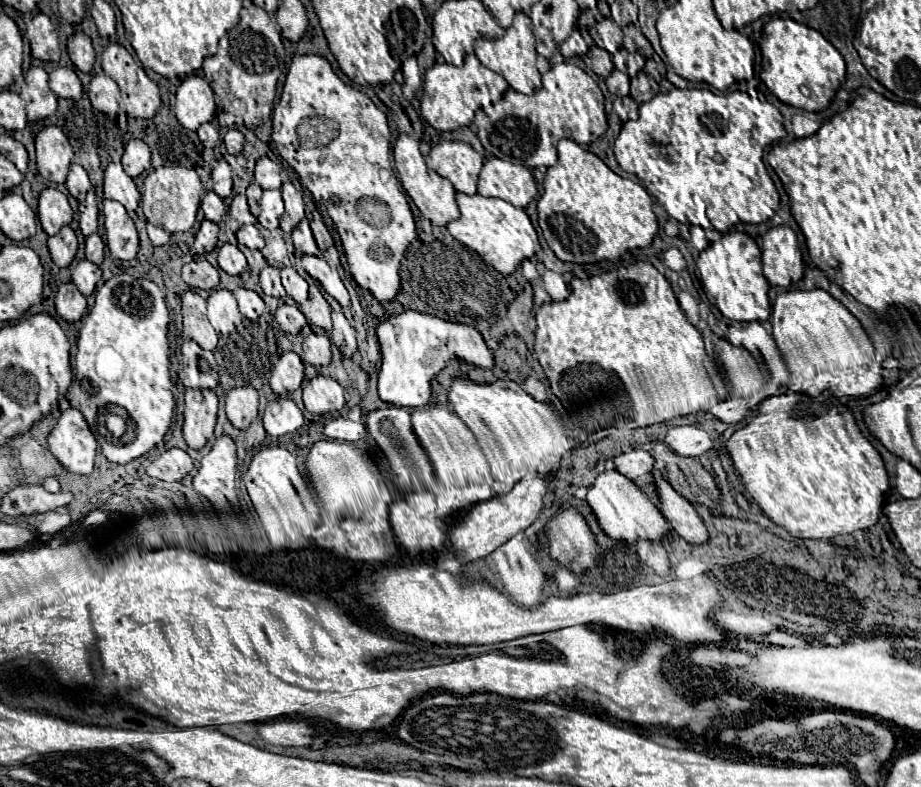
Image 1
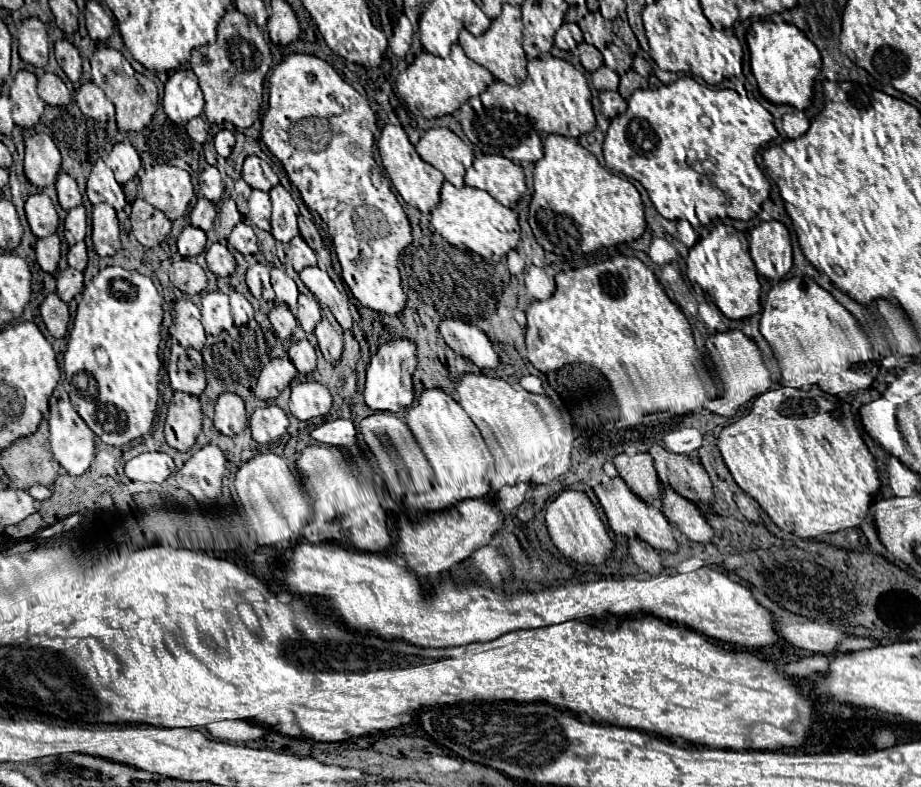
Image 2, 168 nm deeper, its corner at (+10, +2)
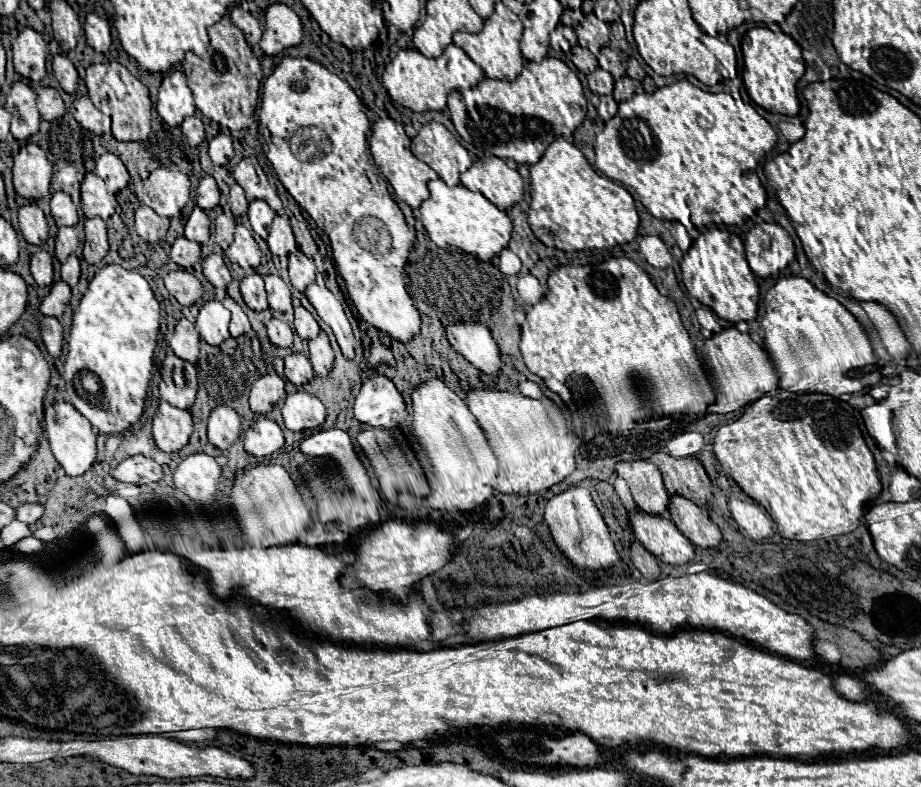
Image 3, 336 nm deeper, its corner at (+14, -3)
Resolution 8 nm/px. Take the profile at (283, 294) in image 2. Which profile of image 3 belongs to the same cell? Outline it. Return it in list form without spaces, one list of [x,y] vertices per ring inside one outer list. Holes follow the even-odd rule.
[[[273,274],[265,276],[265,290],[267,290],[269,306],[273,310],[277,310],[277,312],[293,312],[289,286],[279,276],[273,276]]]

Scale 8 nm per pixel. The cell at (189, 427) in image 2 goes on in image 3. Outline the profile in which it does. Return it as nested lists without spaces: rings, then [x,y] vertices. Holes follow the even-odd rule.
[[[169,402],[159,404],[159,410],[153,418],[153,438],[163,452],[179,452],[185,448],[191,432],[193,418],[189,410],[175,408]]]

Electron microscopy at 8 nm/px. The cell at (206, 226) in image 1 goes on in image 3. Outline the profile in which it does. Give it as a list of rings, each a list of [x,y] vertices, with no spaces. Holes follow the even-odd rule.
[[[181,236],[173,242],[169,258],[181,268],[189,268],[189,266],[193,266],[195,262],[201,260],[201,246],[197,242],[187,240],[187,238]]]

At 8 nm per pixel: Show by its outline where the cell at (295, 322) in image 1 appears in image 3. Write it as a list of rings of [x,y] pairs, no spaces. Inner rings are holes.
[[[271,318],[267,322],[267,336],[269,340],[275,344],[275,346],[281,346],[281,348],[289,348],[293,346],[293,330],[287,322],[283,320],[277,320],[277,318]]]

